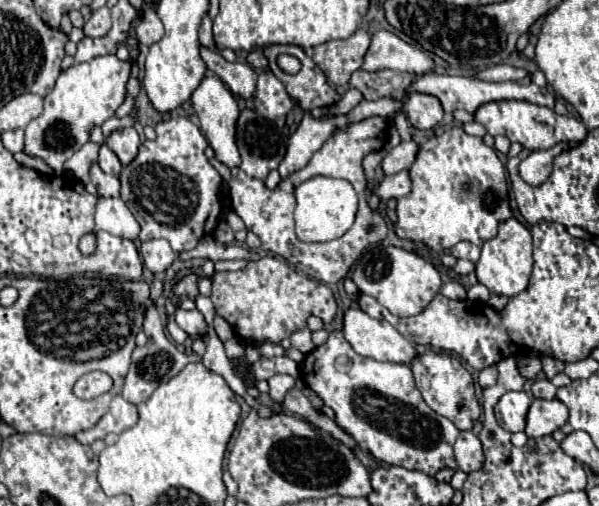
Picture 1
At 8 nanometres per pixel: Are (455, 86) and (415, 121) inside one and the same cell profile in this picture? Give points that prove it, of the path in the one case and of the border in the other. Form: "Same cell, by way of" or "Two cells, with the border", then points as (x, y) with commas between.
Two cells, with the border (407, 98), (409, 98), (409, 96), (412, 93), (417, 92), (433, 95), (442, 104), (446, 116)

